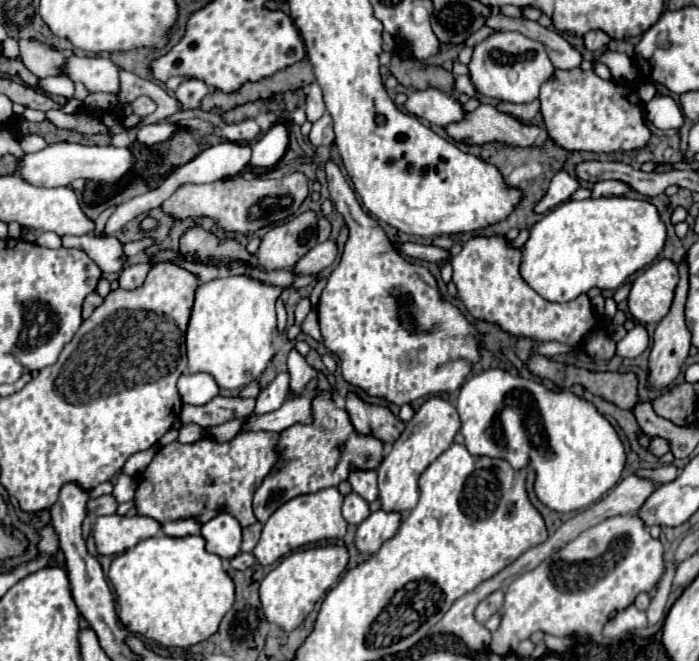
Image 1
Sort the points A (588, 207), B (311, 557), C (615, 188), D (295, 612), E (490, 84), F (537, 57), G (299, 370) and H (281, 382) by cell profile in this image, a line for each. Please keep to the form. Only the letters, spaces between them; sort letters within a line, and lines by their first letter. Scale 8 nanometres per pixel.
A
B D
C
E F
G
H

